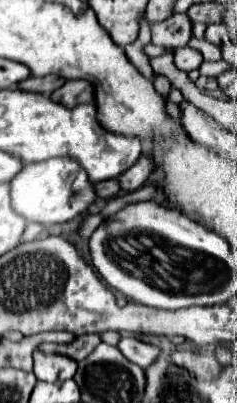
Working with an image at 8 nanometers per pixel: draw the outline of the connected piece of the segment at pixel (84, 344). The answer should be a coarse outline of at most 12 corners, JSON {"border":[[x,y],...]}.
{"border":[[81,335],[67,345],[41,343],[41,353],[57,353],[73,361],[85,359],[99,335]]}

